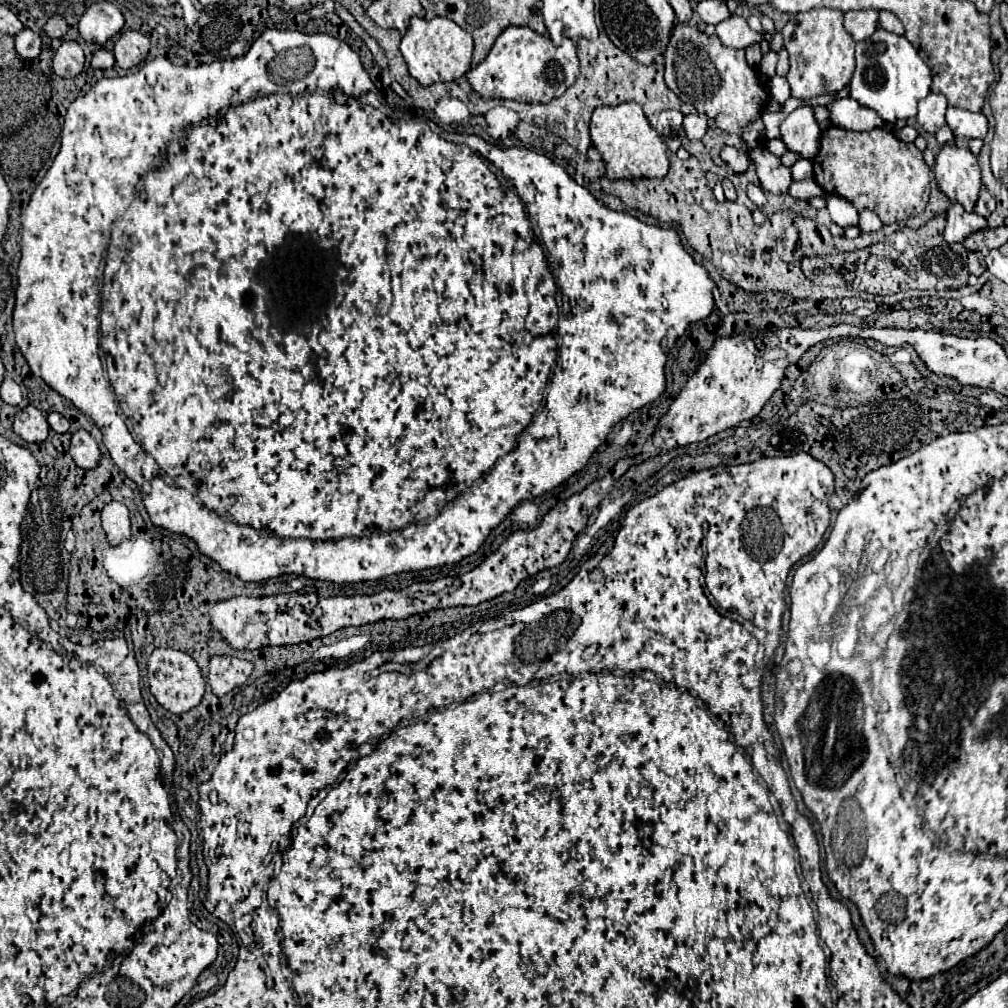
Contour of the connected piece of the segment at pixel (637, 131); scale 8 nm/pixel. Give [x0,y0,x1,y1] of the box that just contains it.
[590,103,668,179]

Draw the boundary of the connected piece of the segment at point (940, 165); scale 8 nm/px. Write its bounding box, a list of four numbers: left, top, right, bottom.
[934,145,982,211]

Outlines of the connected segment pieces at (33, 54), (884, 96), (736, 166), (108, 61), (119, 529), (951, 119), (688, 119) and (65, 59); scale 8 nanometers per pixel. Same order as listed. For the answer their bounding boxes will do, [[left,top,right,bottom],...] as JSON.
[[16,29,40,59],[850,29,930,121],[720,147,750,173],[92,49,114,69],[102,501,130,545],[946,107,988,139],[684,115,708,141],[52,41,84,77]]

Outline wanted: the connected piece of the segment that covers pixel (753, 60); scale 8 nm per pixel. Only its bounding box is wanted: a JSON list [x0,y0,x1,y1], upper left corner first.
[746,41,762,67]

